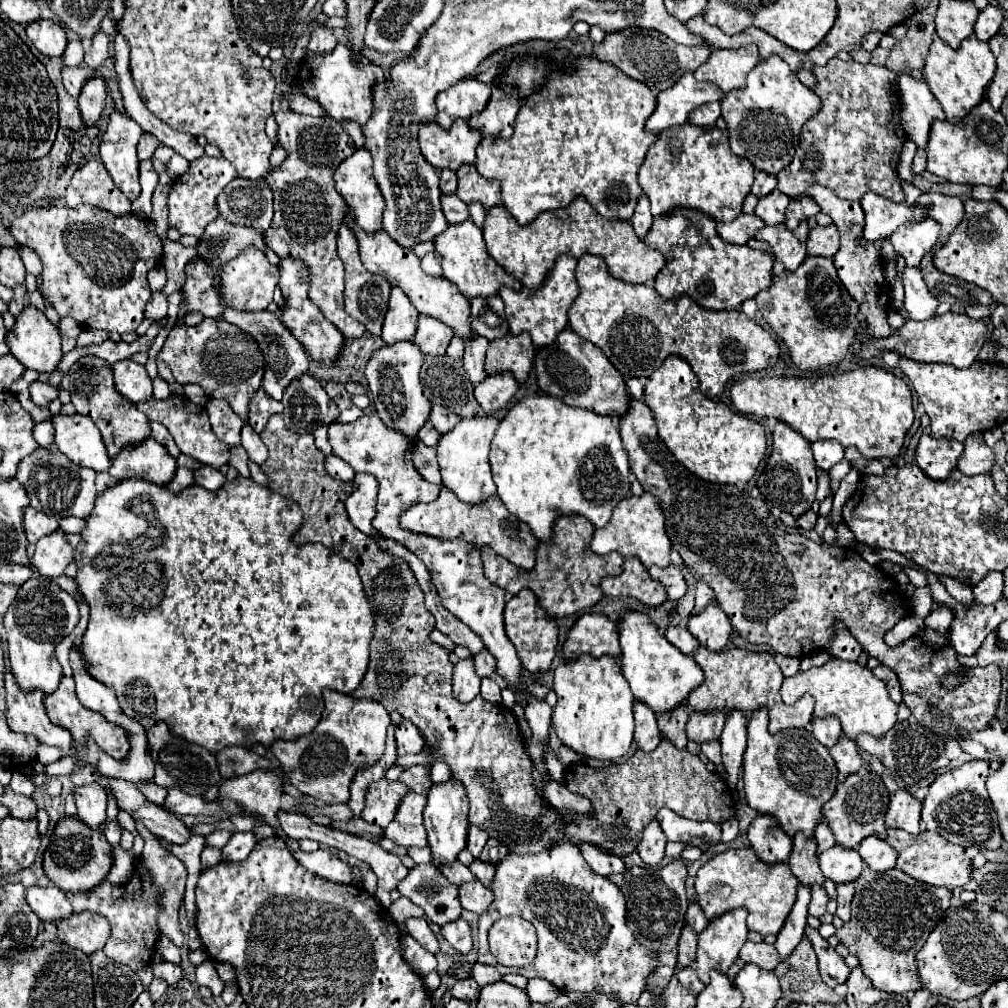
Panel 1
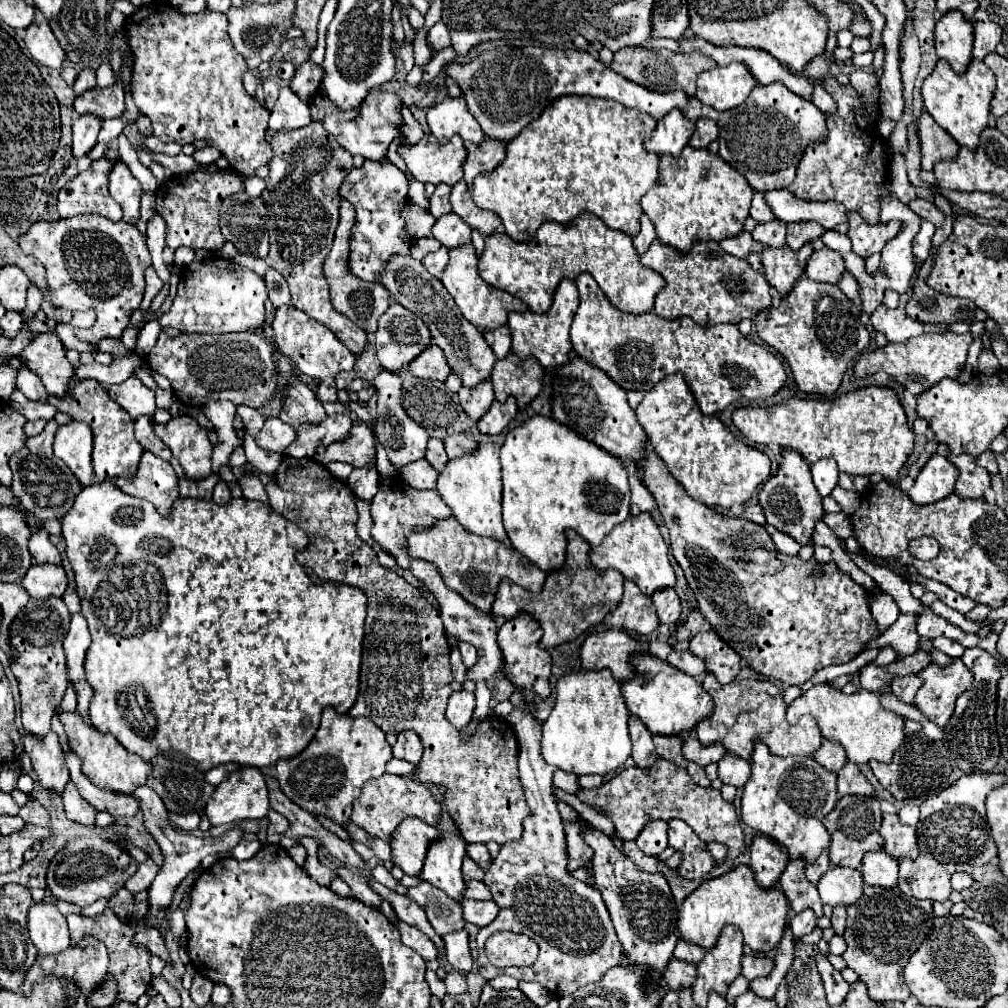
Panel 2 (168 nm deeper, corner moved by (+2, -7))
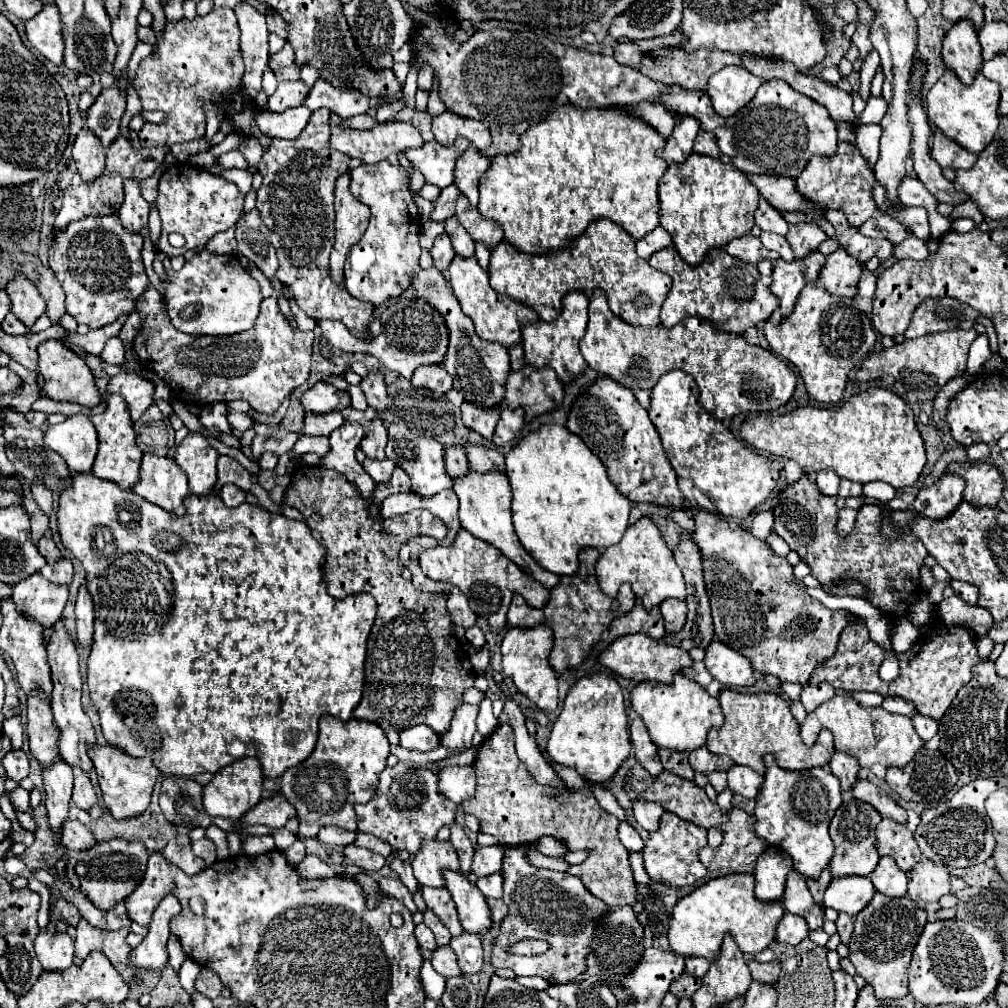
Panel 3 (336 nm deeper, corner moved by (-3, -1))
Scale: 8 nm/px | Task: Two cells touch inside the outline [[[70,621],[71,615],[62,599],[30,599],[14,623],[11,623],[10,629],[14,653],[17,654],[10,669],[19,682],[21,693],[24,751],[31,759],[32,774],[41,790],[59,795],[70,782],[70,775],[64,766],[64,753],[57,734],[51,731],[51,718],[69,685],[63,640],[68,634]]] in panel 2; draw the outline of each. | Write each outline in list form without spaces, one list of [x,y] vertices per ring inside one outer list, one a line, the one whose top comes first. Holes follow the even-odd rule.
[[[30,599],[23,611],[11,623],[11,640],[17,658],[10,664],[19,682],[23,733],[44,740],[51,731],[51,718],[68,687],[68,671],[63,640],[68,634],[71,615],[62,599]]]
[[[23,733],[22,744],[33,765],[32,774],[35,776],[41,790],[51,794],[62,794],[70,775],[64,766],[64,753],[57,734],[47,733],[44,740],[37,740],[33,735]]]

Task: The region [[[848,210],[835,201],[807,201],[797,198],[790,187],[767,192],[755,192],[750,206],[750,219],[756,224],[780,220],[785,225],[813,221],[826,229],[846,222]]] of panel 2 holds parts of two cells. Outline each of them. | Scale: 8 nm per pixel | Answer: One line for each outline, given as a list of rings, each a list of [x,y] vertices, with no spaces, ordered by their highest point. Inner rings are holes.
[[[790,187],[771,190],[763,193],[768,208],[775,219],[785,225],[793,222],[813,221],[826,229],[833,229],[846,222],[847,212],[843,204],[835,201],[807,201],[797,198]]]
[[[756,191],[753,196],[753,201],[750,206],[750,219],[753,219],[756,224],[775,220],[775,216],[770,208],[768,208],[767,201],[764,200],[762,192]]]

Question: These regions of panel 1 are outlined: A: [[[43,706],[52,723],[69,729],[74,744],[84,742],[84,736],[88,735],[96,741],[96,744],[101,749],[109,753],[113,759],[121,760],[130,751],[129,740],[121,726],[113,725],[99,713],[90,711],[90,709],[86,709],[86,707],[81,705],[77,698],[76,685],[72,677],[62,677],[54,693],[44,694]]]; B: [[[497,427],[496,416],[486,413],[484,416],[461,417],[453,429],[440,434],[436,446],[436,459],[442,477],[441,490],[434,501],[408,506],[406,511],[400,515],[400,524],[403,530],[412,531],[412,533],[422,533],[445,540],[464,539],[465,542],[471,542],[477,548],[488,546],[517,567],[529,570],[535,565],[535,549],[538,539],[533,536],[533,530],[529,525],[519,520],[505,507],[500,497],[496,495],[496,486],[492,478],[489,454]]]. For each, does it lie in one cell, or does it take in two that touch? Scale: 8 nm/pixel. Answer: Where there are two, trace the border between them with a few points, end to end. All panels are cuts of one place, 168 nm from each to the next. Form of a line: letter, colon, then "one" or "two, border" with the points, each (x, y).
A: one
B: two, border (442, 486), (446, 486), (466, 502), (482, 500), (491, 494), (495, 494)

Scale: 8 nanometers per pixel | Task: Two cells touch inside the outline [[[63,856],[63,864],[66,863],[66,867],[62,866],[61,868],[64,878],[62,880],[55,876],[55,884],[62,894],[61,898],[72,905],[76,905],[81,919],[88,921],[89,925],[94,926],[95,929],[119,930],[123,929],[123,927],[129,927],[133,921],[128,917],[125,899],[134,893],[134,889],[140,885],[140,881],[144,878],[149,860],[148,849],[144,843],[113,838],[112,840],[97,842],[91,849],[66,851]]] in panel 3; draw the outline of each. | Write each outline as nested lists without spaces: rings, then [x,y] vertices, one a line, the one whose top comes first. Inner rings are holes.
[[[113,838],[97,842],[91,849],[64,852],[66,867],[63,881],[76,887],[100,910],[111,910],[117,903],[125,901],[140,885],[147,868],[149,853],[143,842]]]
[[[55,876],[55,882],[59,892],[62,894],[61,898],[72,905],[76,905],[81,919],[88,921],[89,925],[94,926],[95,929],[119,930],[123,929],[123,927],[129,927],[133,922],[128,917],[125,901],[117,903],[111,910],[100,910],[88,900],[87,896],[76,890],[76,887],[67,884],[57,876]]]

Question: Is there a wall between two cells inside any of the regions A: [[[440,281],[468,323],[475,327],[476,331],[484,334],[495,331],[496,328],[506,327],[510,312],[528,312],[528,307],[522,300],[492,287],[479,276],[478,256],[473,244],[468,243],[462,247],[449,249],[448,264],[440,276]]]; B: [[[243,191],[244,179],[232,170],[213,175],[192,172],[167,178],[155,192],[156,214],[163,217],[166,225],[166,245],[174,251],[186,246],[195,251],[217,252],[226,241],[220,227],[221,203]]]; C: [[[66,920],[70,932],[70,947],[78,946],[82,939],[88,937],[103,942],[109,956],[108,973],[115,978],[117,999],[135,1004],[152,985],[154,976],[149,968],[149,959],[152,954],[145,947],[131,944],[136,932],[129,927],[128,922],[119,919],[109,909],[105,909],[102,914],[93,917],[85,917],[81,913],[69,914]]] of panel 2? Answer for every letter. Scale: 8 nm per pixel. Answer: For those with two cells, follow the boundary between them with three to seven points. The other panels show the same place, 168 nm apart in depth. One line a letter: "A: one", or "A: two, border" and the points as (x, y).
A: one
B: one
C: one

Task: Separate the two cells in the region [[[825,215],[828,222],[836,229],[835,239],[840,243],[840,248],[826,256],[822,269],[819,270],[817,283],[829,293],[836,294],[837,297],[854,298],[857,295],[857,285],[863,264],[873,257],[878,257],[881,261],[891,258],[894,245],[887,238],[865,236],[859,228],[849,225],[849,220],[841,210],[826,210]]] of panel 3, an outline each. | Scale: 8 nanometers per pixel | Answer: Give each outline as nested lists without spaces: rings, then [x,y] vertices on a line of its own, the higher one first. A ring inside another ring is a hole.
[[[826,210],[825,215],[836,229],[835,239],[840,243],[839,246],[845,248],[862,265],[873,257],[881,261],[892,257],[894,245],[887,238],[865,236],[859,228],[849,225],[849,220],[841,210]]]
[[[840,247],[826,256],[817,283],[837,297],[854,298],[862,266],[845,248]]]

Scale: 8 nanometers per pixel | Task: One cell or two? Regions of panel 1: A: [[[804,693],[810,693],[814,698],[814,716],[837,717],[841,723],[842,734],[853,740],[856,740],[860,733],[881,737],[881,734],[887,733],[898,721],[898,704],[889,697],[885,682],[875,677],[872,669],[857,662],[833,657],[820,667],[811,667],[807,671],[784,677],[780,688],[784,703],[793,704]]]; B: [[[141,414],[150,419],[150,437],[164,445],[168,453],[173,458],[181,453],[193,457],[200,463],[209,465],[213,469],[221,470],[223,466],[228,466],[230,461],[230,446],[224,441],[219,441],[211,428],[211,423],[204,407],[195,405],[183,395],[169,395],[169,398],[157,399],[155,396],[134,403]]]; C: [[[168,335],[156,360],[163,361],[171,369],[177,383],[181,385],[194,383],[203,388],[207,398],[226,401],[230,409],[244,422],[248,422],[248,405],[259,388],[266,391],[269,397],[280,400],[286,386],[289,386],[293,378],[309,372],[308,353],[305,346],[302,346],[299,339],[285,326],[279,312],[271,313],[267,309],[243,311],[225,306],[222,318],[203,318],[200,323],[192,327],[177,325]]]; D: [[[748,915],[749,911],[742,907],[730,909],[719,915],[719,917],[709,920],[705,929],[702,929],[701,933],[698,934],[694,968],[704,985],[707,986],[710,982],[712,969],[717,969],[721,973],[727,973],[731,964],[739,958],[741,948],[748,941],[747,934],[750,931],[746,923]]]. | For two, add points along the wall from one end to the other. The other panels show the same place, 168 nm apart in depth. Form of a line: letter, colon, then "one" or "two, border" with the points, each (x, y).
A: one
B: two, border (150, 421), (156, 420), (160, 422), (181, 452)
C: two, border (222, 319), (242, 328), (258, 345), (263, 357), (262, 387)
D: one

